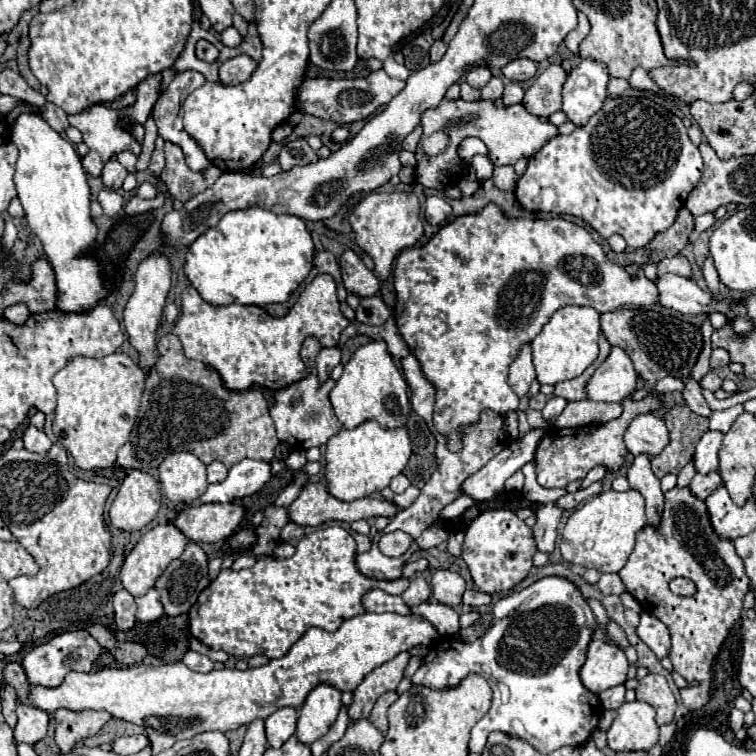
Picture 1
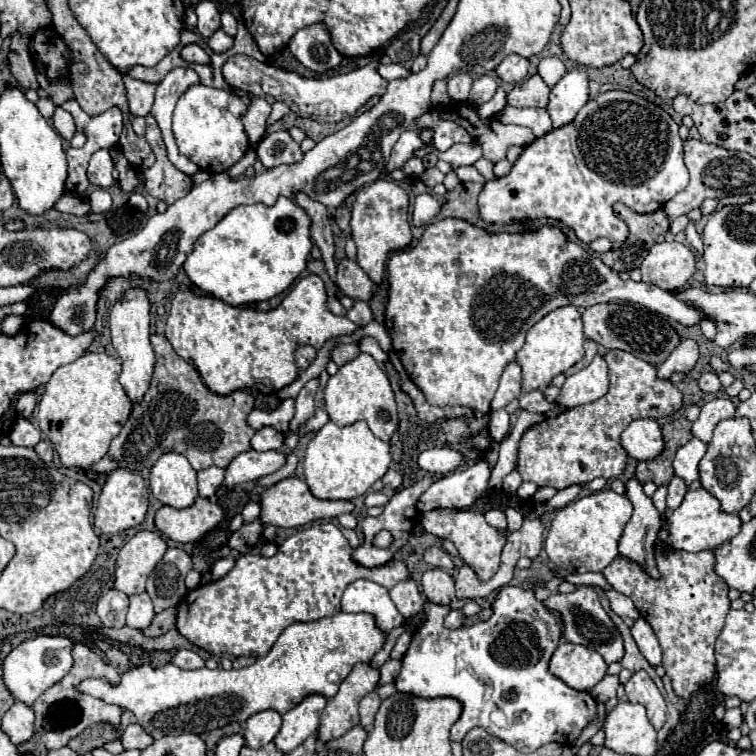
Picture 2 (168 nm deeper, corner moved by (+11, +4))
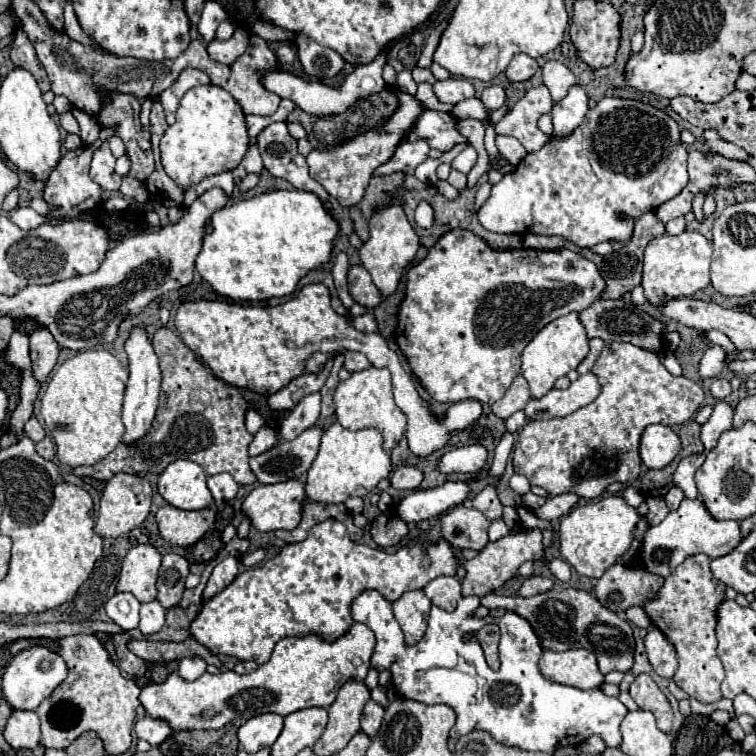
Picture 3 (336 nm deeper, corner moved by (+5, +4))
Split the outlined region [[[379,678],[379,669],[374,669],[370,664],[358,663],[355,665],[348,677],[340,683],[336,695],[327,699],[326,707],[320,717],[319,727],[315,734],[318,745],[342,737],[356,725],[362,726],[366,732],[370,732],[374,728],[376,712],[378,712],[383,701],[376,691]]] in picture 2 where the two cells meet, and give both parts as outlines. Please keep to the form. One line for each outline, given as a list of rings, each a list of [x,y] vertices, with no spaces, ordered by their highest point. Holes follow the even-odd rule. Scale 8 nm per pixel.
[[[358,663],[340,683],[334,697],[327,699],[316,732],[318,745],[329,743],[359,725],[359,703],[368,693],[377,689],[379,669]]]
[[[376,690],[361,699],[359,703],[359,725],[366,732],[370,732],[374,728],[376,712],[378,712],[382,701]]]

